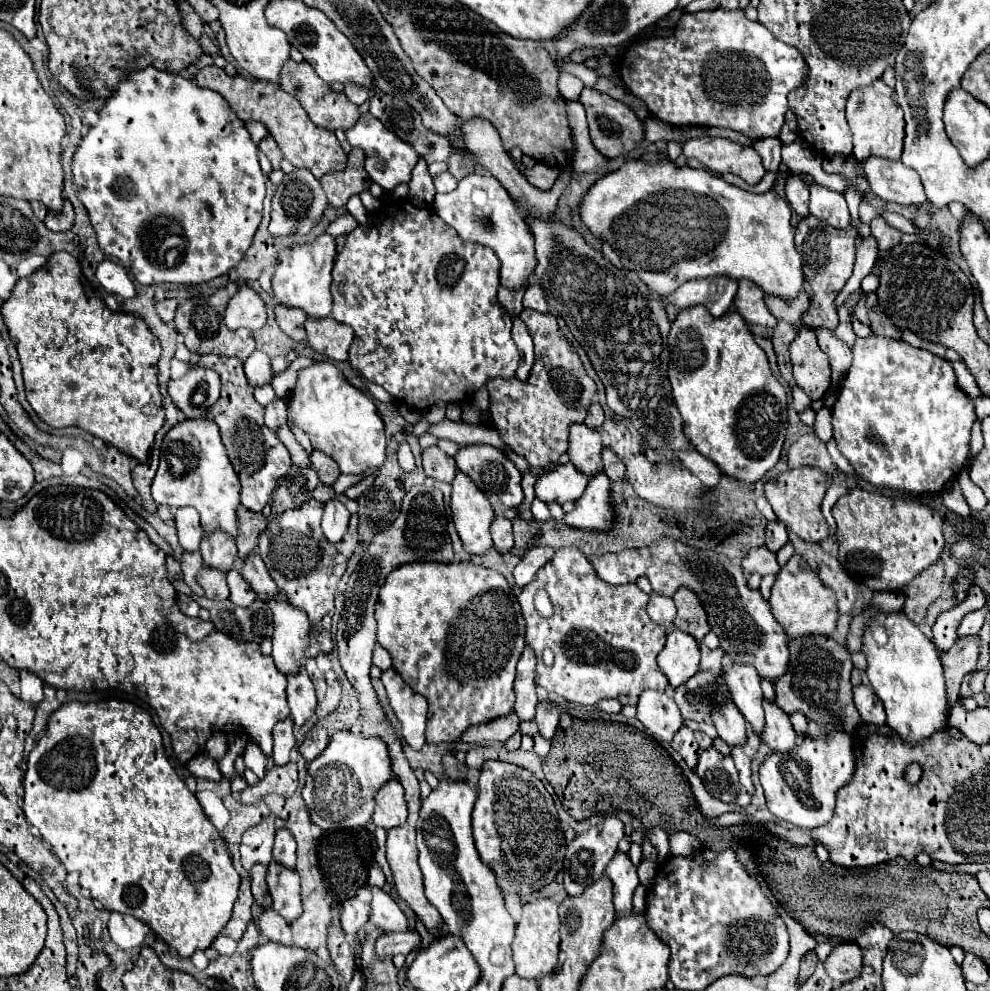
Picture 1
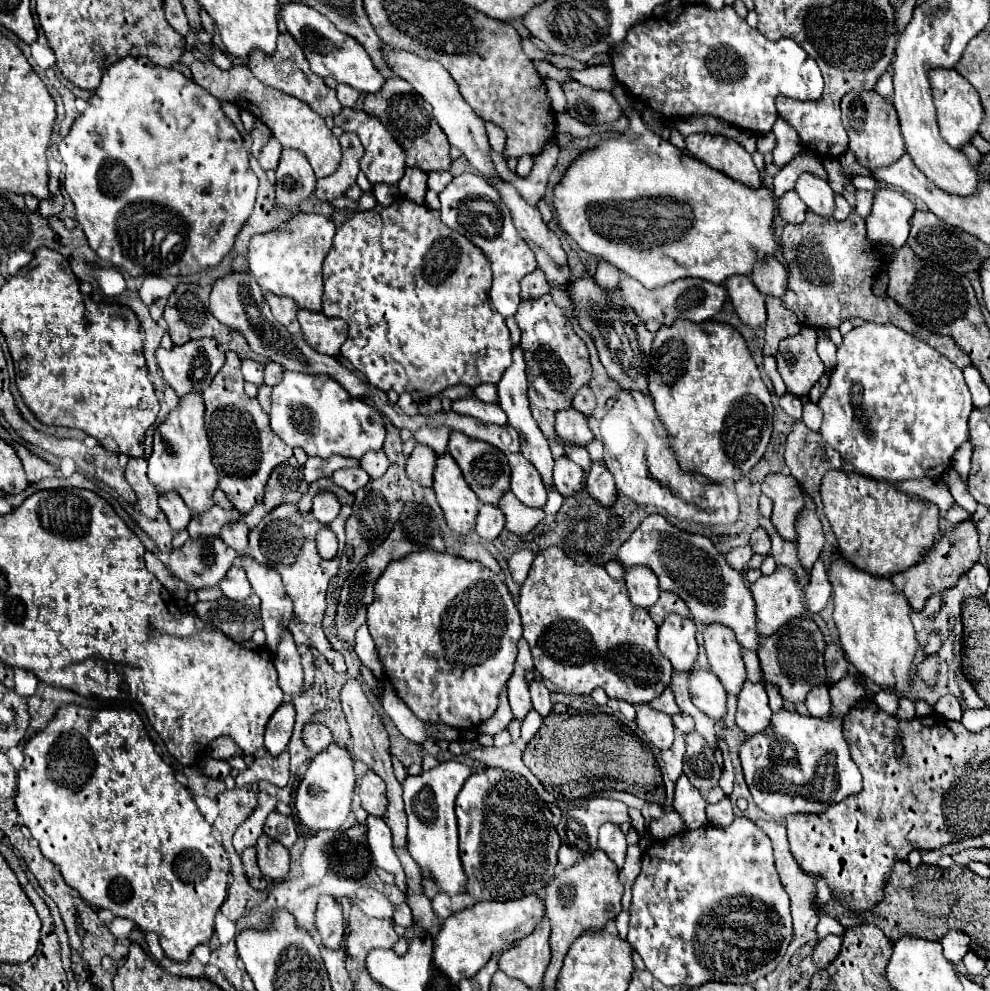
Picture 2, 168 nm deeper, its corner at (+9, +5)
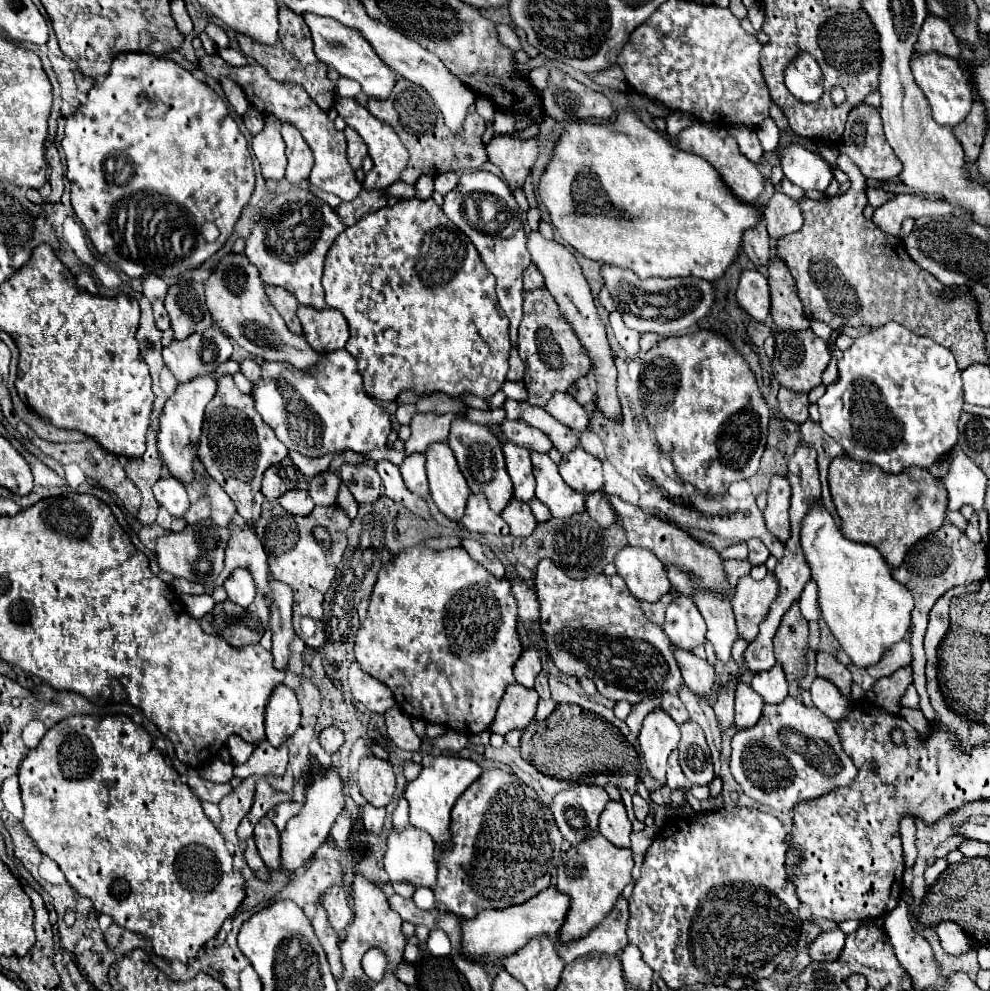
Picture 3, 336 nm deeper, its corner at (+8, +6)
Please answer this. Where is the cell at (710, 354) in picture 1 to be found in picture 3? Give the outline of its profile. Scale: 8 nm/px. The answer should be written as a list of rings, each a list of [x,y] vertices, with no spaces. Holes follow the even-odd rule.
[[[697,331],[681,337],[659,341],[641,359],[641,401],[643,415],[655,427],[655,437],[661,453],[671,455],[677,477],[691,483],[697,491],[711,497],[721,497],[731,483],[749,479],[759,469],[759,459],[767,441],[769,409],[761,397],[755,377],[731,343],[713,333]]]

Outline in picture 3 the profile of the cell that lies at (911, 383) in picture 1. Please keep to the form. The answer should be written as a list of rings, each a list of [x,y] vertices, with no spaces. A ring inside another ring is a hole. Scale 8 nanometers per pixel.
[[[887,323],[881,329],[873,329],[871,333],[855,339],[855,343],[839,359],[837,367],[839,367],[839,379],[833,385],[827,387],[825,395],[817,401],[817,405],[819,405],[819,413],[821,413],[821,427],[823,427],[823,431],[829,437],[833,437],[837,443],[843,445],[847,457],[851,457],[855,461],[879,465],[881,469],[885,469],[889,473],[901,473],[901,471],[905,471],[911,465],[919,465],[919,467],[925,467],[925,469],[931,467],[939,457],[943,457],[957,443],[957,437],[959,437],[957,421],[959,421],[959,415],[961,415],[961,409],[963,409],[965,401],[963,401],[963,389],[961,389],[961,371],[959,371],[959,367],[955,363],[953,353],[947,347],[935,343],[929,337],[919,337],[919,335],[911,333],[909,329],[905,329],[899,323]]]

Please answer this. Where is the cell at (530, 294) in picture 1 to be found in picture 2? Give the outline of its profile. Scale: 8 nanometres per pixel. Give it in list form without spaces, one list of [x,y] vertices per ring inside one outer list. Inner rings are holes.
[[[534,270],[534,272],[530,272],[528,276],[524,276],[520,286],[522,286],[520,298],[524,298],[524,300],[542,298],[544,294],[548,294],[548,292],[550,292],[548,280],[544,278],[544,272],[542,272],[542,270]]]

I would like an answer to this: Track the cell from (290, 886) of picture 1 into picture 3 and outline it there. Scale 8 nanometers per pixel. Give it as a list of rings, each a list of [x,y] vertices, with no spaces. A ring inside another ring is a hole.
[[[263,817],[257,827],[255,827],[255,841],[257,841],[257,849],[261,853],[261,859],[265,861],[265,865],[273,871],[279,869],[281,865],[281,847],[279,847],[279,831],[273,825],[273,821],[269,817]]]

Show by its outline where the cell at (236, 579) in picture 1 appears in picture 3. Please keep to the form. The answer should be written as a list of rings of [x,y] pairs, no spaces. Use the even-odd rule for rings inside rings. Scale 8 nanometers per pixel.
[[[235,569],[225,581],[227,599],[239,607],[249,607],[255,599],[255,583],[247,569]]]

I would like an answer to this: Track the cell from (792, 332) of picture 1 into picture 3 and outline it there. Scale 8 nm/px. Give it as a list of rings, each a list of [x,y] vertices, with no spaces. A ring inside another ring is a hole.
[[[773,257],[769,263],[769,287],[771,287],[771,315],[781,331],[801,331],[809,327],[809,319],[803,313],[803,305],[797,295],[795,279],[781,257]]]

